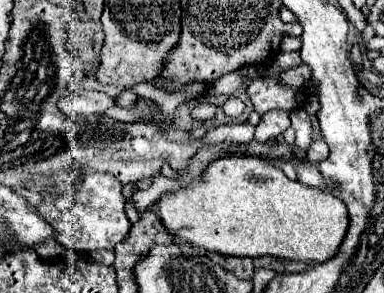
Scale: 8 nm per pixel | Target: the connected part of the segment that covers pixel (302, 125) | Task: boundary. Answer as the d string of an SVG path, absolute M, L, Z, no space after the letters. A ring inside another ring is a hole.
M303 108L291 112L291 126L293 126L295 134L297 134L295 146L301 148L301 150L307 150L309 144L311 144L313 128L311 128L311 120L309 120L309 116L307 116L307 112Z

